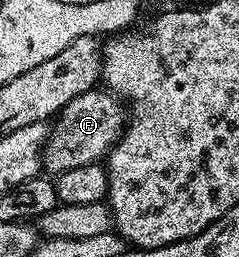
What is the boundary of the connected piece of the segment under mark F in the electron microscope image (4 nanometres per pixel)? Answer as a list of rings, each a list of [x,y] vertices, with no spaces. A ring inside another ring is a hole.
[[[94,88],[83,92],[83,96],[75,96],[75,100],[63,107],[52,123],[41,156],[44,173],[58,176],[73,168],[95,165],[108,159],[109,151],[117,145],[126,125],[126,107],[108,89]]]

